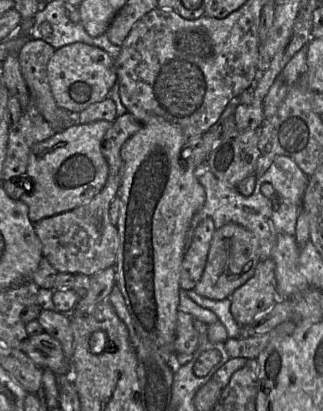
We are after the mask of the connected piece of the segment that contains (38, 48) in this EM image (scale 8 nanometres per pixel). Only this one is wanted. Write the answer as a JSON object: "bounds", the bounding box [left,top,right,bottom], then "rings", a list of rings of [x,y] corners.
{"bounds":[18,38,77,131],"rings":[[[27,38],[18,52],[21,73],[32,102],[57,131],[77,123],[77,114],[58,106],[47,80],[47,65],[56,49],[42,39]]]}

